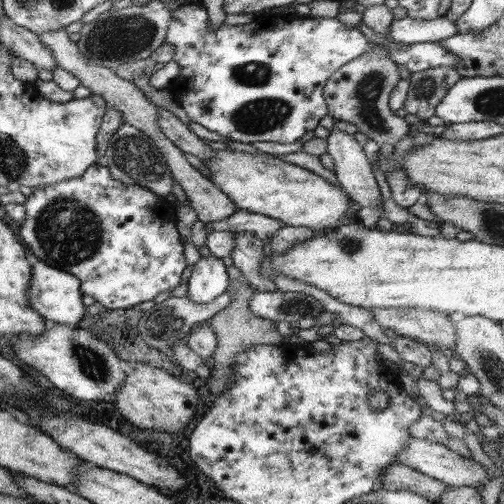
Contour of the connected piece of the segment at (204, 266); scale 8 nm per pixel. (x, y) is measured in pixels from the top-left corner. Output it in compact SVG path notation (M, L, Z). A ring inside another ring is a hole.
M201 256L188 278L188 298L197 304L210 303L227 292L229 282L229 269L221 258Z

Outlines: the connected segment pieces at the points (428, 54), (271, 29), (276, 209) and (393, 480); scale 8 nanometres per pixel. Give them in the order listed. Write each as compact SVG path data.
M436 42L412 44L404 50L389 50L389 54L396 65L406 66L411 73L457 64L457 59Z
M200 2L181 5L170 12L170 17L164 43L174 48L173 62L180 66L176 78L184 90L182 95L176 96L180 106L192 122L232 141L248 144L280 142L289 146L313 131L328 114L323 89L332 74L354 58L380 46L368 41L358 27L346 27L332 18L294 16L292 22L276 18L276 24L261 24L254 20L239 26L222 22L221 26L213 27Z
M158 107L156 124L180 151L192 154L204 162L210 180L230 197L238 209L270 216L282 221L284 225L320 229L324 232L357 220L357 212L350 214L348 210L350 198L346 192L310 170L288 164L269 154L212 150L186 123L162 107Z
M400 463L388 465L382 471L381 486L391 492L406 490L436 503L447 490L447 485L440 480Z

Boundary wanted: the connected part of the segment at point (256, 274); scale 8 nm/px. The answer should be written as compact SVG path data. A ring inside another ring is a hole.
M234 232L234 248L230 254L234 266L244 274L256 291L273 293L280 291L278 286L260 271L266 252L263 239L254 236L252 232Z

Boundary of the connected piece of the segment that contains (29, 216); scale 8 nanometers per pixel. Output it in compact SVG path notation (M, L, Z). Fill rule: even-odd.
M106 164L96 165L82 176L40 185L24 201L26 219L20 225L20 238L32 254L52 268L69 272L81 282L81 293L98 300L106 308L132 308L180 286L186 266L184 242L176 220L164 214L166 202L159 194L138 184L126 184L110 173Z

